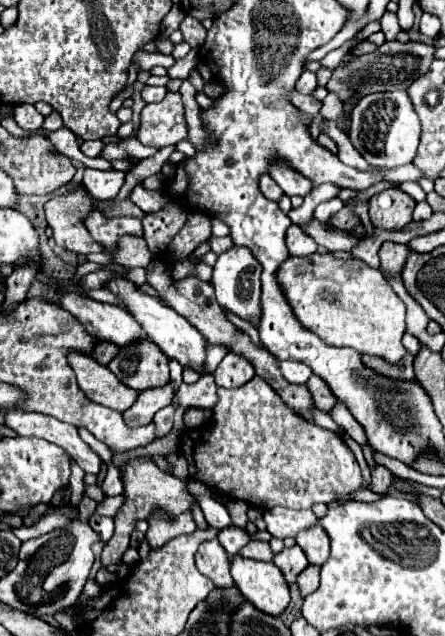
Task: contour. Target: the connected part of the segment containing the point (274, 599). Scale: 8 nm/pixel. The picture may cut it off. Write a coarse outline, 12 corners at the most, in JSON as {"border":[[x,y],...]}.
{"border":[[232,558],[232,578],[264,614],[280,616],[290,586],[272,562]]}

